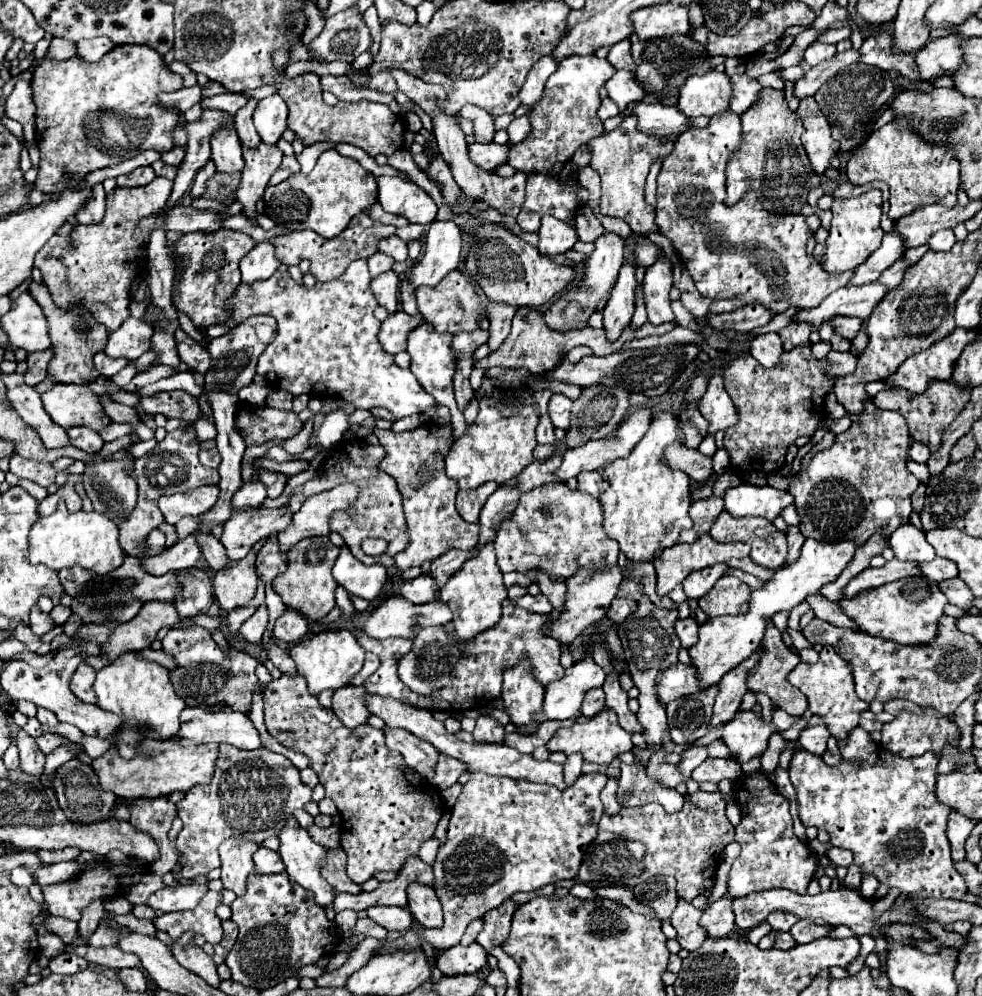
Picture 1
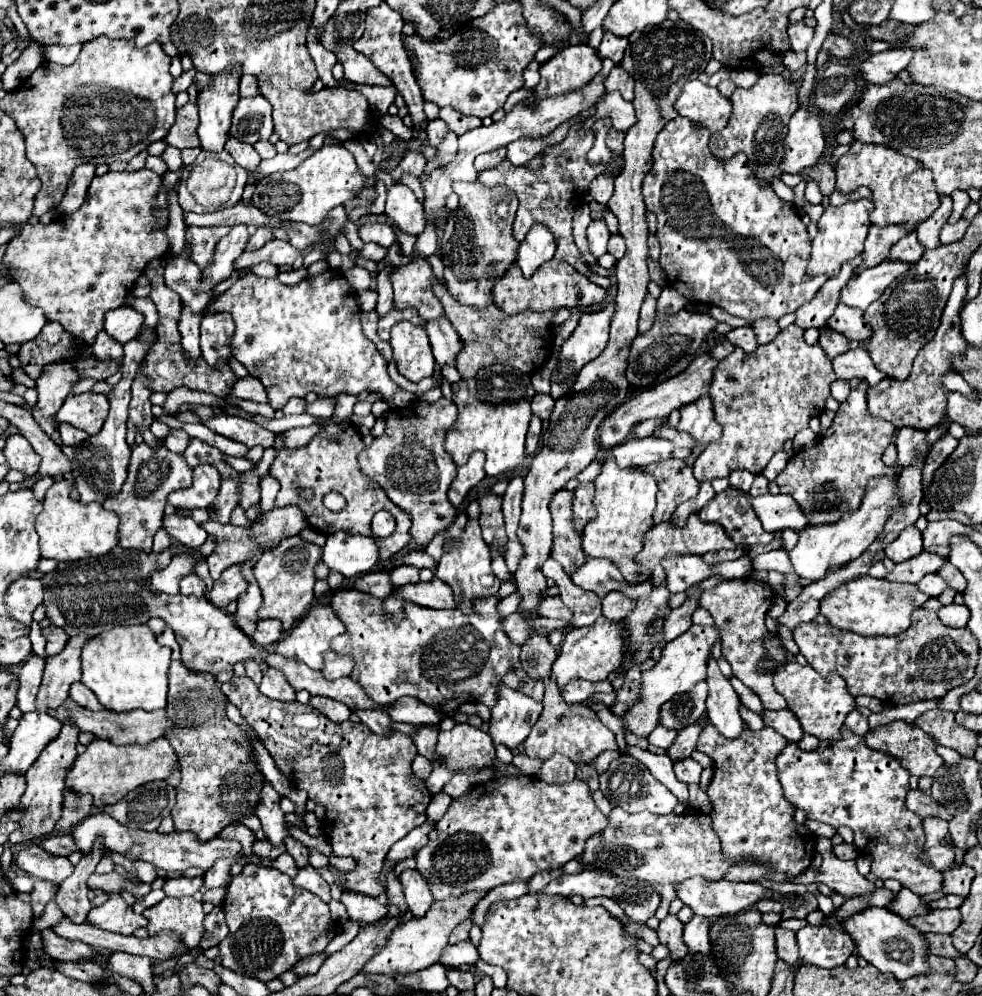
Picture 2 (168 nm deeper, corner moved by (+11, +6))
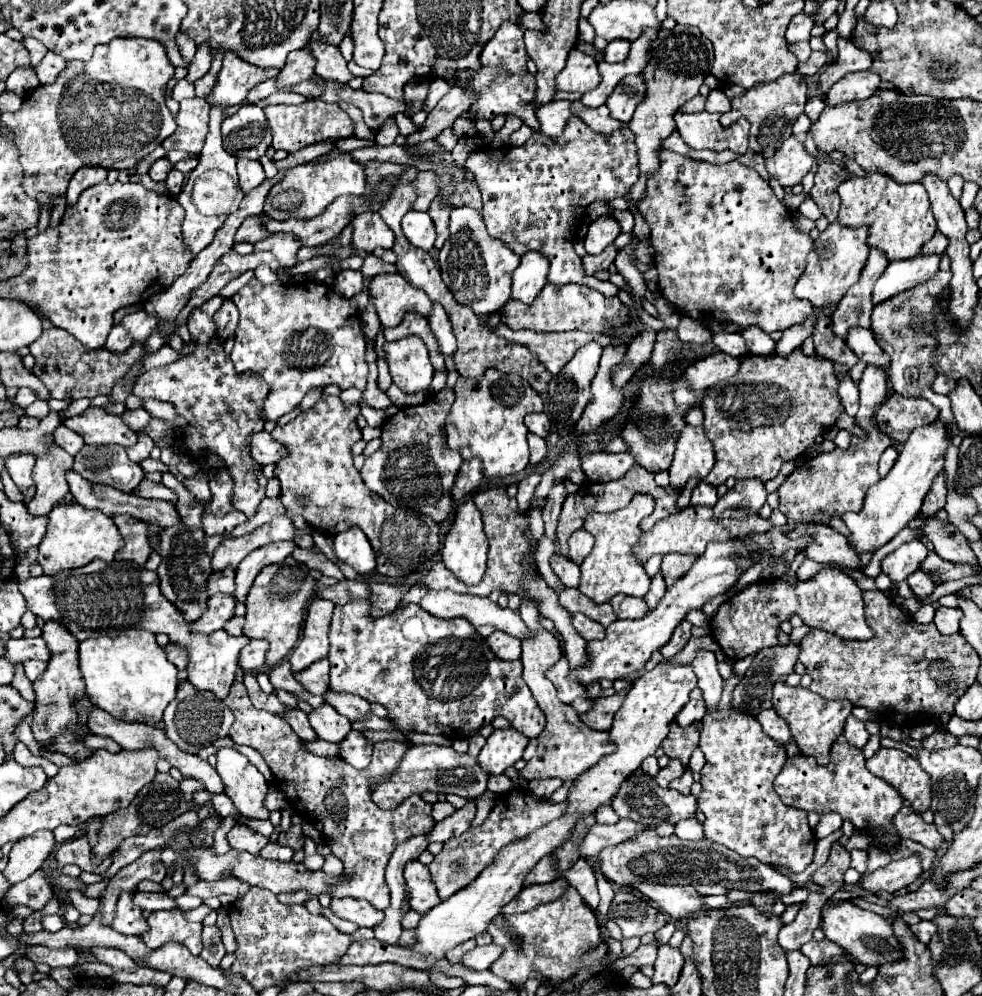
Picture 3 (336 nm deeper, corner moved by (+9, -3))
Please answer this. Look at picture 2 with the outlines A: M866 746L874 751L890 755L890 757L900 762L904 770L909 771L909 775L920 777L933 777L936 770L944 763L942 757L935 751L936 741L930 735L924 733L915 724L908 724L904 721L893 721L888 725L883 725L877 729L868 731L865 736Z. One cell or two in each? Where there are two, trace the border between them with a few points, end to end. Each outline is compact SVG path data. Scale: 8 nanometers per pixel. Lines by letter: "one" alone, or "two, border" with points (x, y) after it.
A: one

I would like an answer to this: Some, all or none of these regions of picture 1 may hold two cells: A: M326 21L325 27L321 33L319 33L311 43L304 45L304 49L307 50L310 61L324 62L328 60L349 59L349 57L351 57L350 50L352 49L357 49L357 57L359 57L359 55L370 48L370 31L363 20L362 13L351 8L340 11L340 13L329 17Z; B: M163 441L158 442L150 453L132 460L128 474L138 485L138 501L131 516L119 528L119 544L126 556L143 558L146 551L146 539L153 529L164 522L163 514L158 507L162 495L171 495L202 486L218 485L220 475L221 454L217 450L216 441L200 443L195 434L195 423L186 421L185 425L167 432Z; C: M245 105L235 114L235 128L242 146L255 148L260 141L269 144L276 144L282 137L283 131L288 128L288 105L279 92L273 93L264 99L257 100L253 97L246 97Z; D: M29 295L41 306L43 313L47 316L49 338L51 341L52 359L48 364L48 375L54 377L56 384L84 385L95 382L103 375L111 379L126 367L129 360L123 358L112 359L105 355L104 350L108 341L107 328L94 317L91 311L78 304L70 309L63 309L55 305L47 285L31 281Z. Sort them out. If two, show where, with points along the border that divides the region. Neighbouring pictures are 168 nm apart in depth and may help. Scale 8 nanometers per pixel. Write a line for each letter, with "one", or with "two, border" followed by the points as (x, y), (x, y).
A: one
B: two, border (201, 443), (198, 450), (198, 459), (207, 467), (217, 468)
C: two, border (259, 100), (257, 107), (252, 112), (251, 120), (256, 133), (261, 139)
D: two, border (103, 352), (98, 352), (92, 359), (94, 369), (100, 375)

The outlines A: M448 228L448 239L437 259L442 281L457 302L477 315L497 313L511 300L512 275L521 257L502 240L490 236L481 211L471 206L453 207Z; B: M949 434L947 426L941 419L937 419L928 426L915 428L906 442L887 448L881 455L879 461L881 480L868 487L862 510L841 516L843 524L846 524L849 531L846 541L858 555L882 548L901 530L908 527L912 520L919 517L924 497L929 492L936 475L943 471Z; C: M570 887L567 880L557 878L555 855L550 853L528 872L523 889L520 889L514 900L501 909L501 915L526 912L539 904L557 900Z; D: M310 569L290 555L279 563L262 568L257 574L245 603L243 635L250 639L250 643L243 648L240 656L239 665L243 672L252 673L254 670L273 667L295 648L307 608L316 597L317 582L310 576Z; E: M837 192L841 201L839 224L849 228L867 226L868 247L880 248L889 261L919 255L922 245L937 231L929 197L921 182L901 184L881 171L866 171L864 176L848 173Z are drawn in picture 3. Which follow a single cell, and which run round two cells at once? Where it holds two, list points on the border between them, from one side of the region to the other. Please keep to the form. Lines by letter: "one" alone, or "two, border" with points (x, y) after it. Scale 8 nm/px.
A: one
B: two, border (898, 446), (895, 462), (881, 477)
C: two, border (557, 878), (545, 883), (532, 883), (523, 888)
D: two, border (250, 639), (264, 638), (268, 642), (269, 645), (265, 653), (264, 662), (266, 667)
E: one

